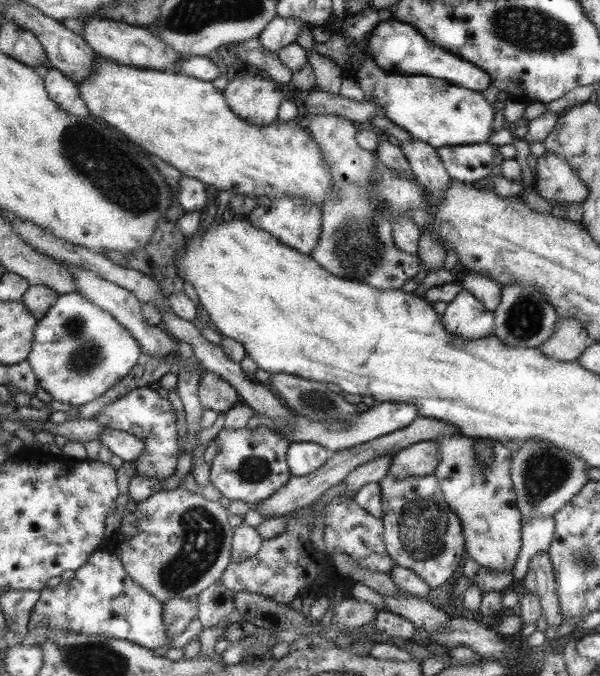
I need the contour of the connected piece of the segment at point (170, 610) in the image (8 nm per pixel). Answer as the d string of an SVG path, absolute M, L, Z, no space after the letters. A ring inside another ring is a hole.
M172 598L163 603L163 621L169 638L181 634L197 614L195 598Z

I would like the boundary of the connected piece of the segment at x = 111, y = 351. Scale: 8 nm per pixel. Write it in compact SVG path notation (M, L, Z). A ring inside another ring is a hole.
M79 293L62 294L56 298L45 316L38 321L34 334L32 353L28 361L40 378L42 392L48 392L53 400L72 404L73 408L87 405L107 392L120 378L127 376L129 369L139 360L141 350L136 339L126 327L121 326L113 315L101 310Z

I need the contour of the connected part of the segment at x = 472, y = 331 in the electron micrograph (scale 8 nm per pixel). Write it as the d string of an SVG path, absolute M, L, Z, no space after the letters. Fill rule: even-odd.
M461 289L451 302L446 304L444 312L440 314L443 319L444 329L452 336L459 336L460 340L471 340L472 338L483 338L492 334L495 328L495 316L469 291Z

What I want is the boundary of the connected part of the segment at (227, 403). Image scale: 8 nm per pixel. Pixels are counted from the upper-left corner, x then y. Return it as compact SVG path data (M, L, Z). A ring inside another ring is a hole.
M206 371L199 379L198 397L204 409L209 408L216 413L223 413L239 402L236 390L228 382L220 375Z

